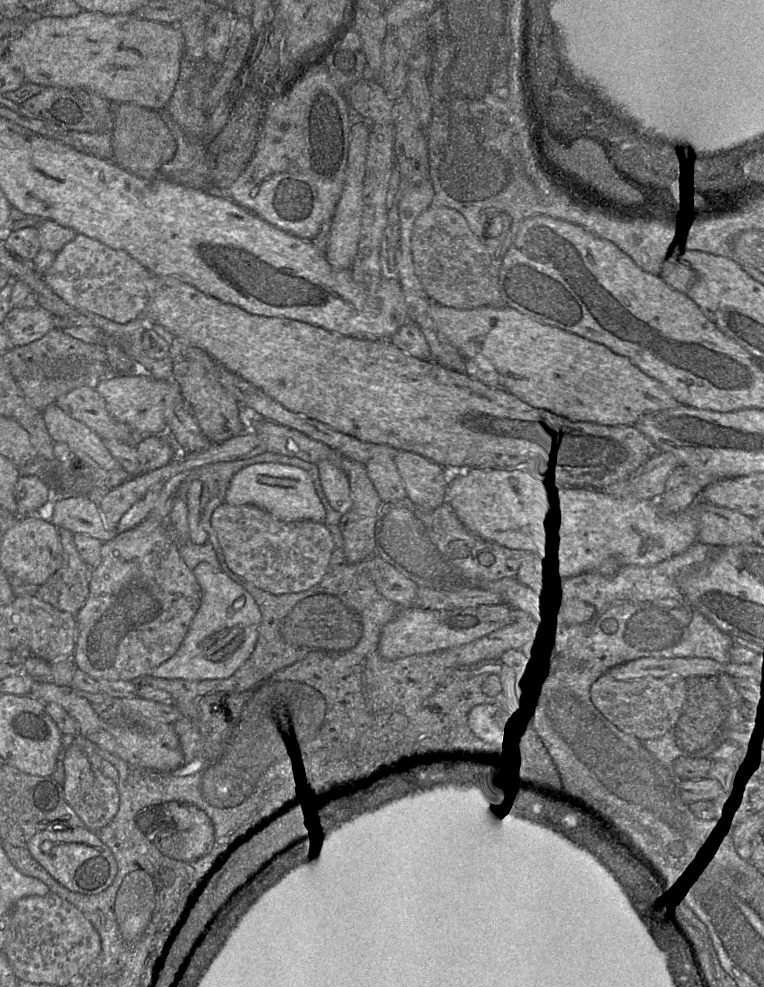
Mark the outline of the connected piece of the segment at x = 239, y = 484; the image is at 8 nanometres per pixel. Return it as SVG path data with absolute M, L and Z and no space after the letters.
M277 463L254 464L241 469L232 477L224 502L232 506L257 506L282 522L324 522L326 517L325 507L309 474L300 468Z

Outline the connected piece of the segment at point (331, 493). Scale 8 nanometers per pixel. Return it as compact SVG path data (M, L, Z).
M320 461L316 464L324 492L331 506L342 515L348 513L352 506L352 493L345 471L331 461Z

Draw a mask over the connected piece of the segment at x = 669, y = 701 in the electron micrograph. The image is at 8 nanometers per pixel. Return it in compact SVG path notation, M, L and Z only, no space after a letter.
M604 673L591 685L589 695L593 705L608 721L643 742L660 738L675 728L686 702L687 689L685 679L679 676L617 680Z

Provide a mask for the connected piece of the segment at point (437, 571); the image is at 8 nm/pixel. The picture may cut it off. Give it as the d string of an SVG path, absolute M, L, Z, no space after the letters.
M408 497L398 501L384 502L376 523L375 540L376 552L374 555L379 555L420 588L440 591L456 591L484 586L489 582L505 577L517 579L517 573L526 558L531 554L527 550L510 549L501 546L474 533L461 520L450 502L431 509L415 504Z

